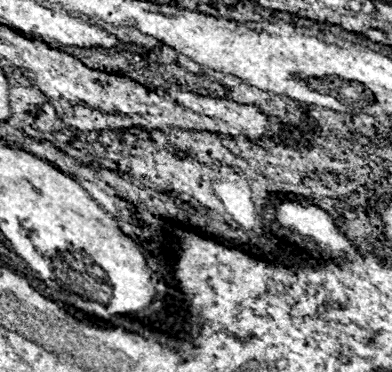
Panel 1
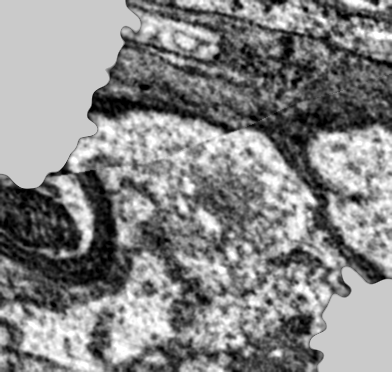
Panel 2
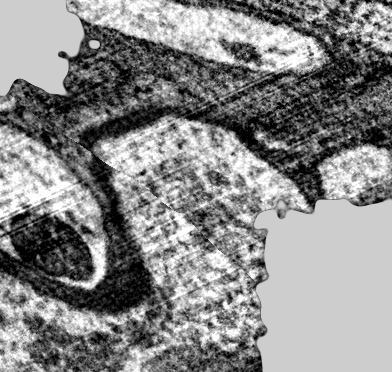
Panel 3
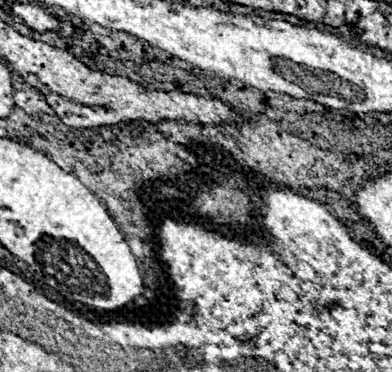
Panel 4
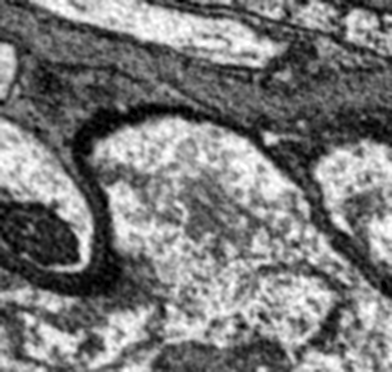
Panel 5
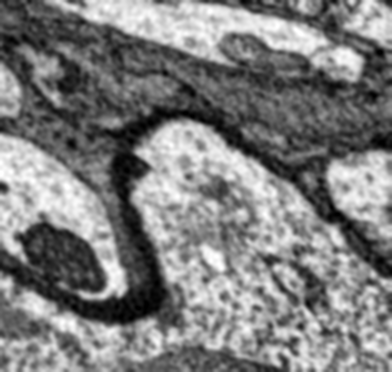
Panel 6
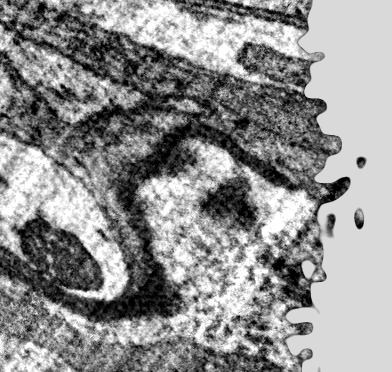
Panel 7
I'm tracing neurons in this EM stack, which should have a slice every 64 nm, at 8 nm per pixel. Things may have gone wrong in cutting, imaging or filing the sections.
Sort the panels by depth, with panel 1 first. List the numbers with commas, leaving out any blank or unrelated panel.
1, 4, 7, 6, 3, 5, 2

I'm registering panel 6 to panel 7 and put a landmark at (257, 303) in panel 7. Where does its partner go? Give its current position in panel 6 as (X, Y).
(268, 312)

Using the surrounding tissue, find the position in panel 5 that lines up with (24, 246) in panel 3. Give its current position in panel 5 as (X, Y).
(17, 240)

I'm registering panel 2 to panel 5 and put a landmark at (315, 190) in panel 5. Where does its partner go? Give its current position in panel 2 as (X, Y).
(325, 187)

